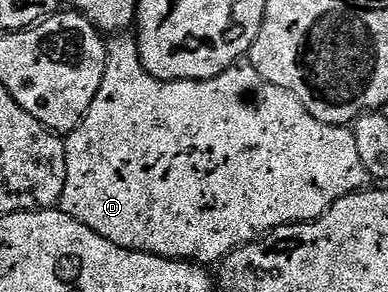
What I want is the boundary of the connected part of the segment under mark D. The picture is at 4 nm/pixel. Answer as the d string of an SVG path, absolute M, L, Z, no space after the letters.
M127 31L114 34L107 41L105 79L101 81L101 87L89 111L83 116L83 122L74 131L66 134L65 144L67 175L61 202L64 213L77 219L77 223L85 223L85 227L97 231L101 239L117 243L117 247L168 257L174 261L194 261L196 265L204 267L222 262L234 249L258 241L283 225L301 225L319 220L325 215L325 211L329 211L329 207L333 207L333 203L337 203L337 199L360 192L369 181L365 167L361 163L361 154L357 151L357 139L350 128L313 119L313 115L305 111L297 95L289 95L289 91L261 79L261 75L257 75L257 71L250 63L230 65L221 75L204 81L162 81L145 71L145 67L139 61L139 42Z

